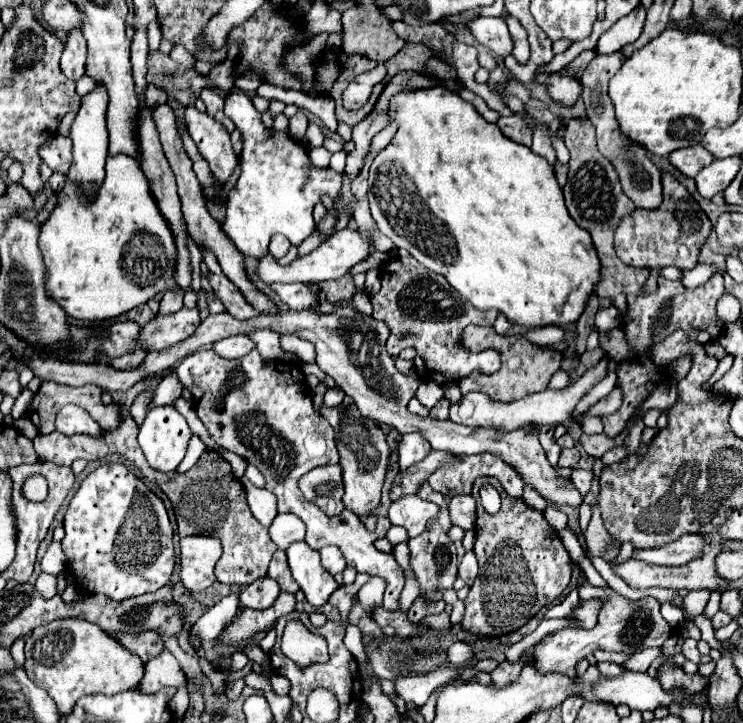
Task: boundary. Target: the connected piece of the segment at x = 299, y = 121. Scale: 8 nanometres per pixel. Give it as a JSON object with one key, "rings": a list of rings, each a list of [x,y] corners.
{"rings":[[[300,109],[300,111],[290,119],[290,135],[292,135],[296,141],[302,141],[302,139],[304,139],[304,133],[306,133],[306,127],[308,127],[308,119],[306,119],[304,111]]]}

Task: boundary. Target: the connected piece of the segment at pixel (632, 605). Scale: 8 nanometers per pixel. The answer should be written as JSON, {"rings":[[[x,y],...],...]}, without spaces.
{"rings":[[[584,583],[584,587],[580,589],[580,597],[604,599],[604,607],[600,607],[600,619],[598,619],[596,627],[594,629],[568,627],[568,629],[554,631],[552,635],[546,635],[534,647],[532,665],[536,671],[544,671],[544,673],[560,671],[564,675],[574,675],[578,661],[582,661],[594,649],[634,653],[634,651],[640,651],[646,647],[660,647],[672,635],[672,627],[660,615],[660,603],[654,597],[644,597],[640,601],[628,601],[614,589],[598,589],[598,587],[592,587],[590,583]]]}

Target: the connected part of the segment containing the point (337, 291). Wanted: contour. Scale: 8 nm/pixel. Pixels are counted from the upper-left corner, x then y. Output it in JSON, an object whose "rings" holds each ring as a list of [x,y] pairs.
{"rings":[[[344,275],[344,277],[340,277],[340,279],[332,281],[332,283],[322,283],[320,287],[322,287],[322,291],[326,291],[326,299],[330,303],[336,303],[340,299],[348,301],[356,293],[356,287],[352,285],[352,277],[350,275]]]}

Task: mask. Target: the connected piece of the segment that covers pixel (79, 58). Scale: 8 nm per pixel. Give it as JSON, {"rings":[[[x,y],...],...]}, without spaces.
{"rings":[[[72,29],[68,31],[64,53],[60,59],[62,71],[68,79],[78,81],[84,75],[84,63],[86,63],[86,39],[82,37],[80,29]]]}

